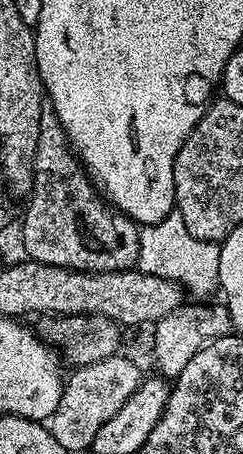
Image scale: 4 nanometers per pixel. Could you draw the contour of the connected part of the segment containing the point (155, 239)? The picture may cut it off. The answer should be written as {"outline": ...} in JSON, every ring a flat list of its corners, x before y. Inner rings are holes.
{"outline":[[168,213,159,223,141,229,139,239,139,259,136,268,147,275,159,275,168,281,175,281,193,299,209,299,219,286,220,244,203,239,195,239,183,223,180,213]]}

